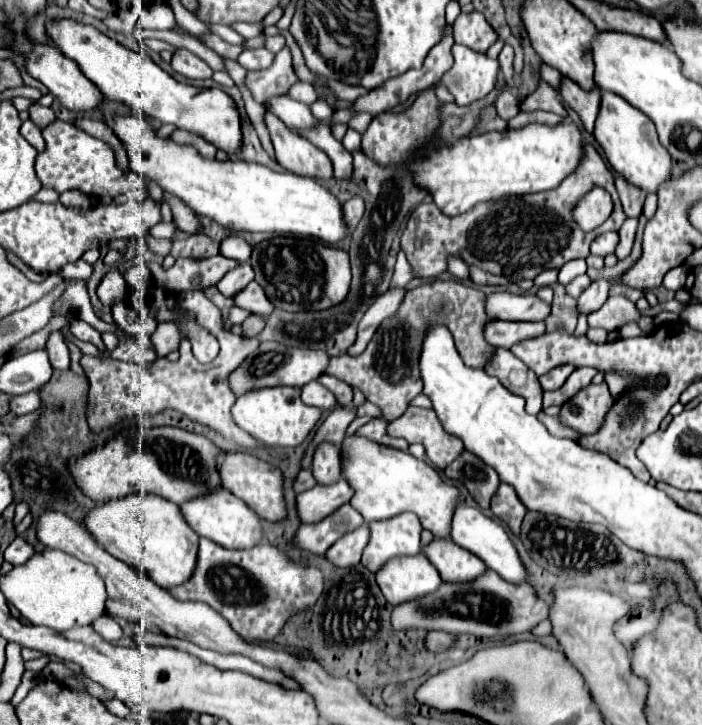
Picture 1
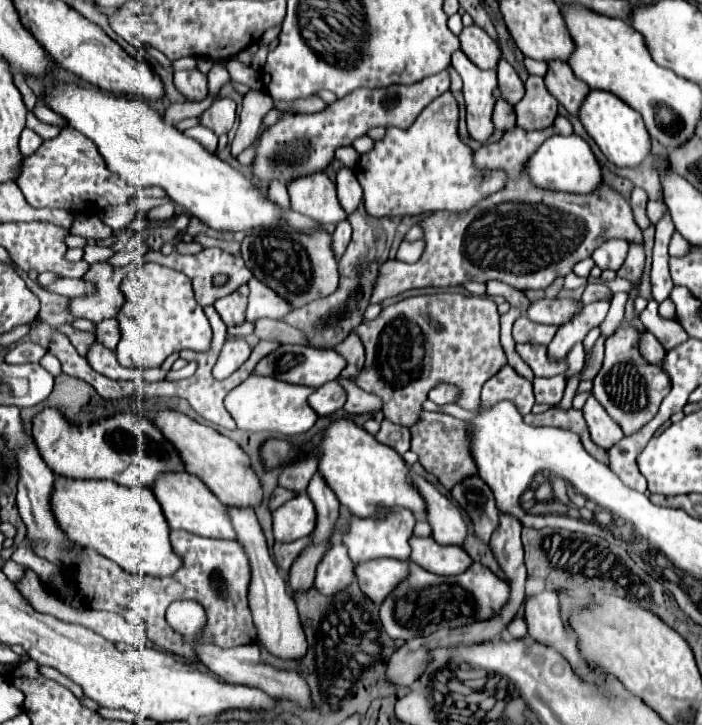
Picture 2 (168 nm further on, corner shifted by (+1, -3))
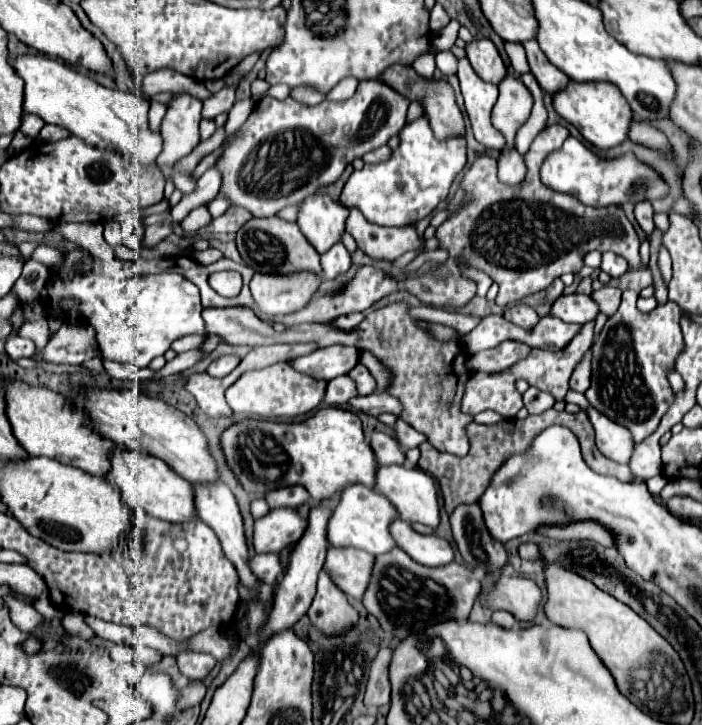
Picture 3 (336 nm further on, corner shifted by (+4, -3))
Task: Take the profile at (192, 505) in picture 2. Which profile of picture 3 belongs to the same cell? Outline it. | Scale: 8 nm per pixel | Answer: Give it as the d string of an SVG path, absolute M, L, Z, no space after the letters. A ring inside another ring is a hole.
M116 449L110 453L108 459L110 459L110 471L106 477L120 491L120 497L128 507L142 507L148 511L148 515L170 523L184 523L196 517L192 501L192 485L158 457L152 457L144 451L136 453L130 449Z

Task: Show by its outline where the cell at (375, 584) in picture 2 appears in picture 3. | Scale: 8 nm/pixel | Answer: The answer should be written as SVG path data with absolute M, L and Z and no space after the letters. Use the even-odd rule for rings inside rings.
M328 545L328 555L324 563L324 571L332 575L332 581L354 599L362 599L370 573L372 573L374 557L366 551L354 547L332 547Z

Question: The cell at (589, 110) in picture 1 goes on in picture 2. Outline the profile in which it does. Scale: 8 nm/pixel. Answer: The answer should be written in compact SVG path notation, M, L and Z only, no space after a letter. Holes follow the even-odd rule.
M561 61L549 63L549 71L545 75L545 85L549 93L569 111L569 115L577 115L583 99L589 95L591 87L575 77L571 67Z

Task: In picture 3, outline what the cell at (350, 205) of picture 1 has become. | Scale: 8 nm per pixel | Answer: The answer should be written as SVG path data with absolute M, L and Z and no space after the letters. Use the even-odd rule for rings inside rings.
M336 243L328 253L322 255L322 279L336 279L336 275L344 275L350 265L350 253L342 243Z

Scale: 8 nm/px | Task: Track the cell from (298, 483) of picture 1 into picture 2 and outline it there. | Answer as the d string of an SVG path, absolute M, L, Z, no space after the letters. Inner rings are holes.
M277 487L275 491L273 491L273 497L271 497L271 503L269 503L269 507L271 509L277 509L277 507L281 507L285 501L289 501L289 499L293 499L297 493L293 493L291 489L283 489L283 487Z

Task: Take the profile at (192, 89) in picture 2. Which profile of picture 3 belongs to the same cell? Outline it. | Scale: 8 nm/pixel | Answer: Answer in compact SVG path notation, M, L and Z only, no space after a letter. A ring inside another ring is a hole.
M176 95L168 105L168 113L162 121L164 151L160 153L160 163L164 163L164 167L168 167L168 163L178 163L200 143L200 113L202 101L190 95Z

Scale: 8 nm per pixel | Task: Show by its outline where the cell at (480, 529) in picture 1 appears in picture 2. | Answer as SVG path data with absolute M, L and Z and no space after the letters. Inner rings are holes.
M413 475L413 479L415 479L415 487L421 491L421 495L427 501L425 519L433 529L433 539L441 545L465 545L467 523L459 513L459 507L425 479L417 475Z

